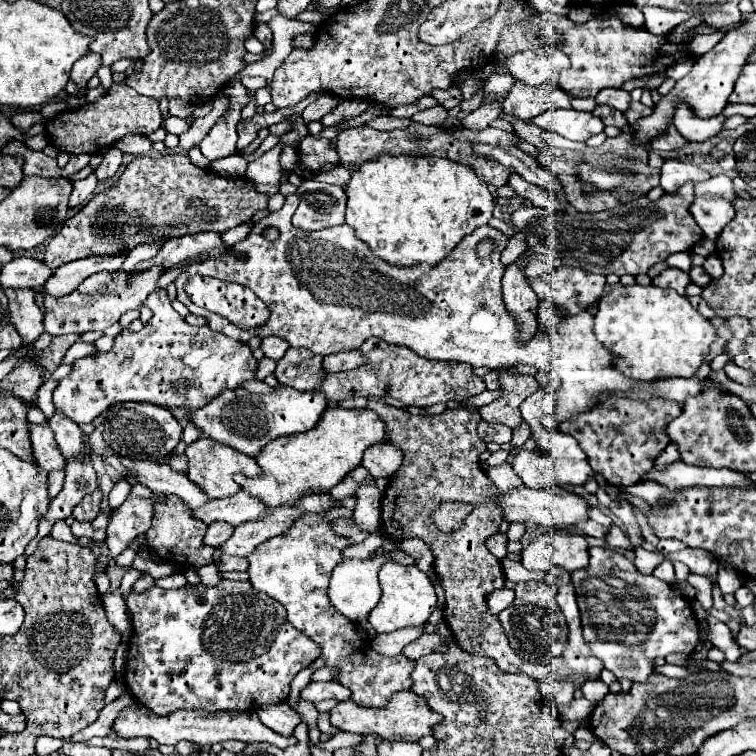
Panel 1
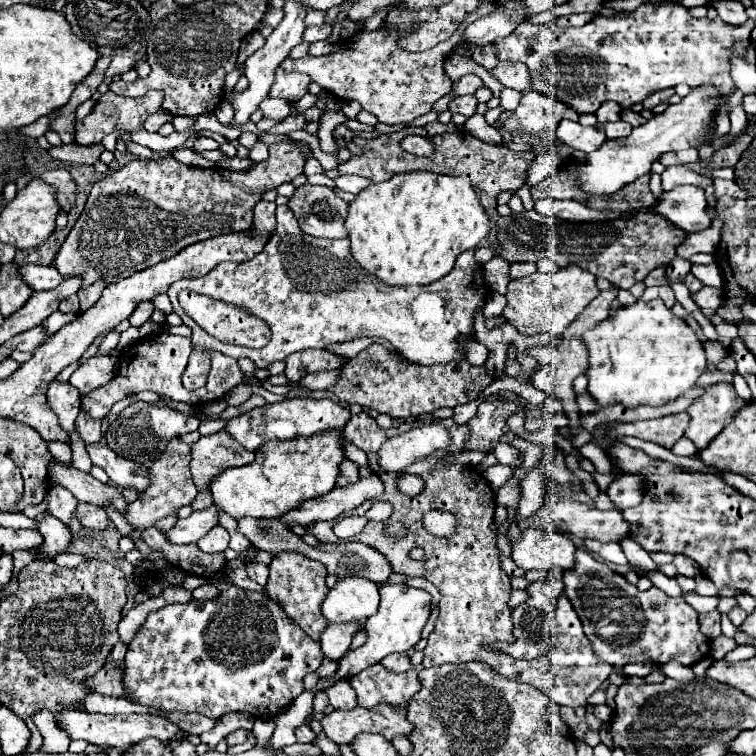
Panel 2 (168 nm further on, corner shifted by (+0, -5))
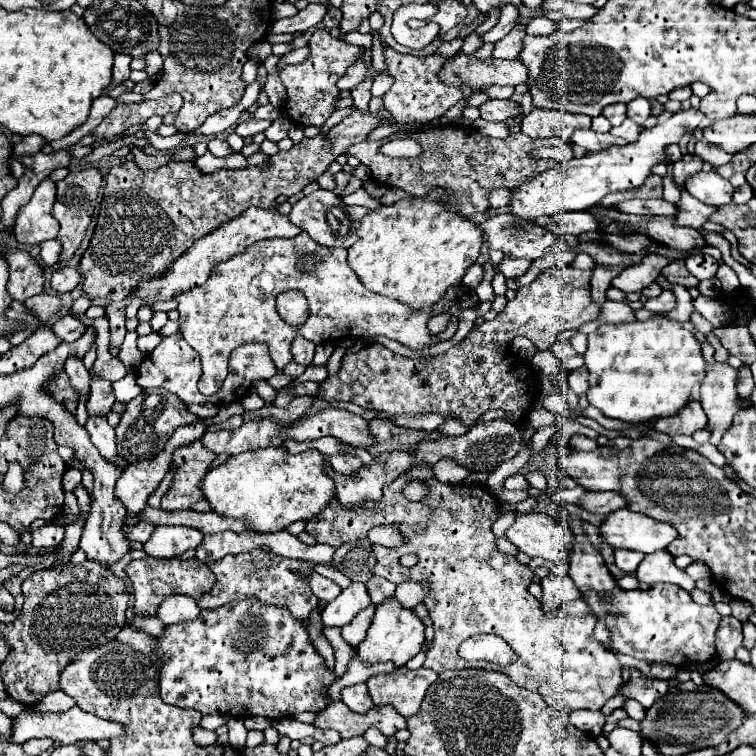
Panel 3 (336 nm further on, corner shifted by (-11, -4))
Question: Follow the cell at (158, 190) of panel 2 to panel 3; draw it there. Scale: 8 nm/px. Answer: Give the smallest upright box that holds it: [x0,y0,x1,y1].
[81,109,395,299]

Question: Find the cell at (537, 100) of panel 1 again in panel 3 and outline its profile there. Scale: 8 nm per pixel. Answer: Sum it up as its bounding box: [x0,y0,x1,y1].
[521,109,591,139]

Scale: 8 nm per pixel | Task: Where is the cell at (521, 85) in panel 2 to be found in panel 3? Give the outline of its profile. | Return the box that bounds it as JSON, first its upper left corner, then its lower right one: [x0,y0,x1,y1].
[443,53,527,91]

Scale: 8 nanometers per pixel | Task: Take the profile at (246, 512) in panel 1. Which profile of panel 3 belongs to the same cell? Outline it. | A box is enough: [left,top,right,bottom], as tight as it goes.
[143,525,203,559]

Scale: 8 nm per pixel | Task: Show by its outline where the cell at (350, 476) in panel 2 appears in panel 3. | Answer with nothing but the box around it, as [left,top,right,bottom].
[331,455,361,475]

